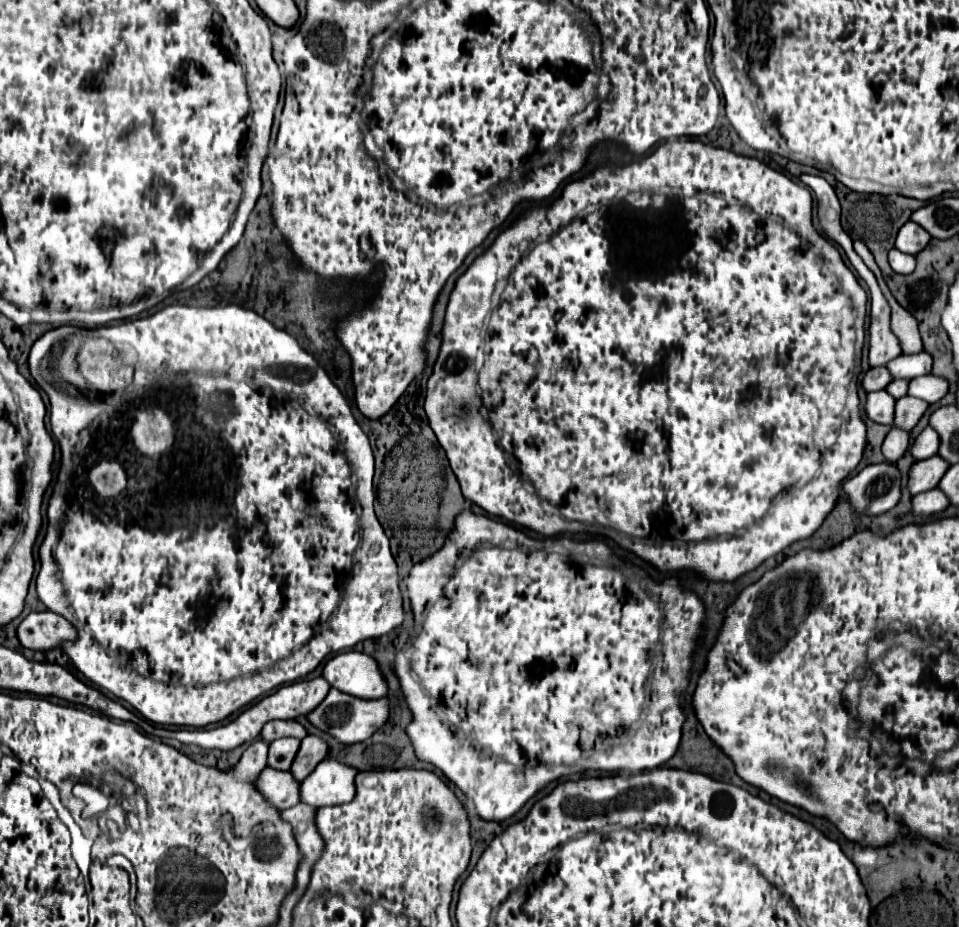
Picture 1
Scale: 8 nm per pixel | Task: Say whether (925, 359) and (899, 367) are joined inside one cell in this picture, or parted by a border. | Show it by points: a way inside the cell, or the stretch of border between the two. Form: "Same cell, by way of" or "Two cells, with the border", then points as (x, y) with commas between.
Same cell, by way of (912, 366)

